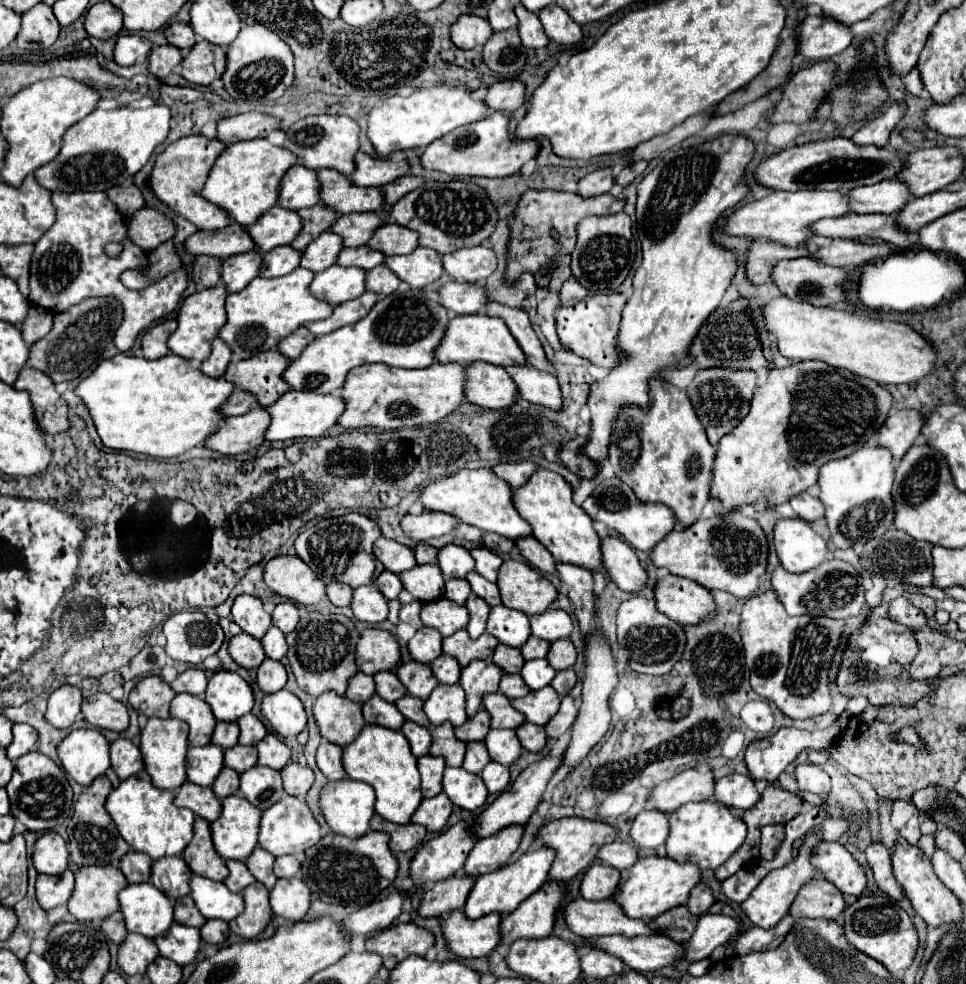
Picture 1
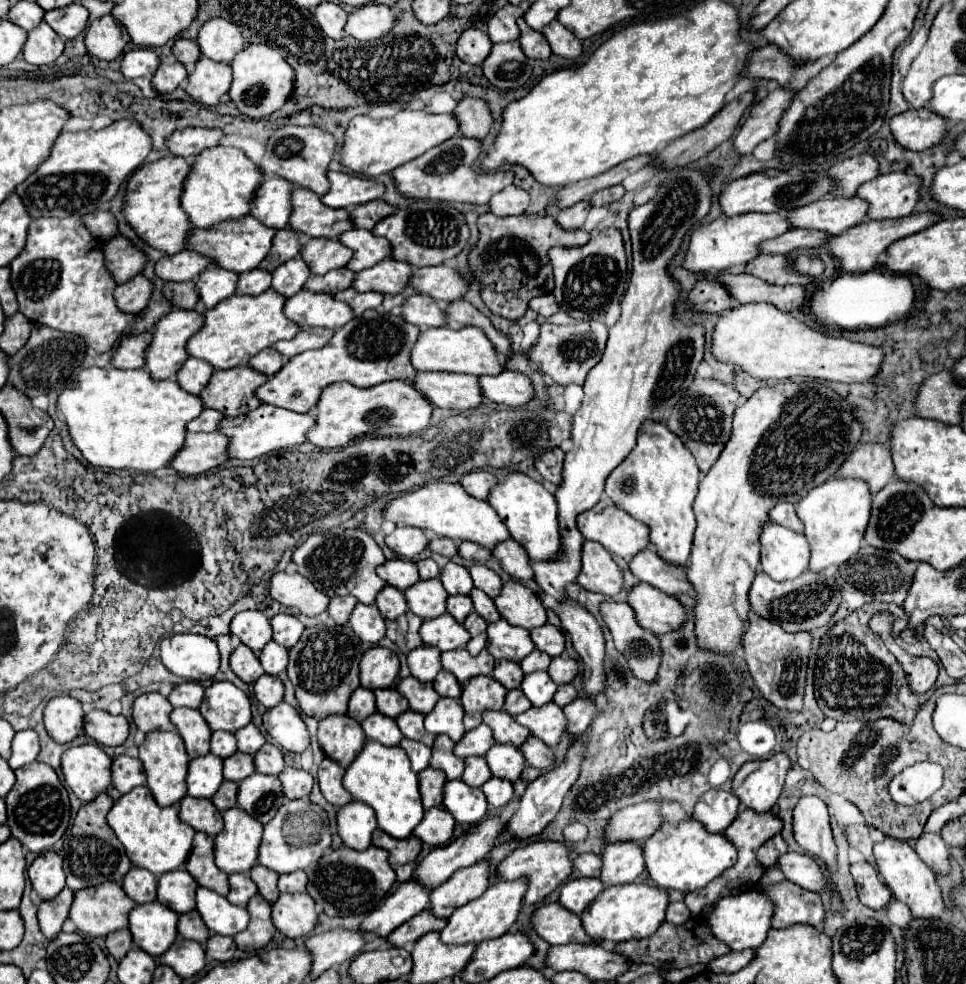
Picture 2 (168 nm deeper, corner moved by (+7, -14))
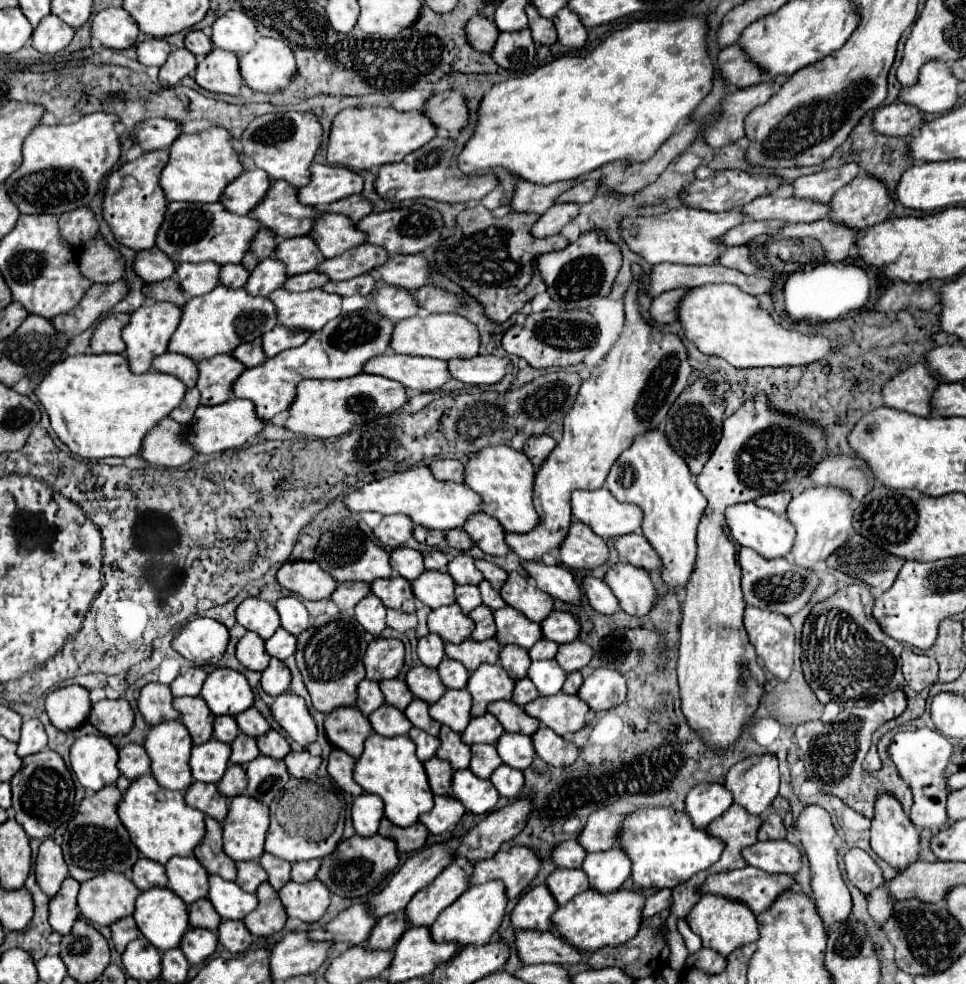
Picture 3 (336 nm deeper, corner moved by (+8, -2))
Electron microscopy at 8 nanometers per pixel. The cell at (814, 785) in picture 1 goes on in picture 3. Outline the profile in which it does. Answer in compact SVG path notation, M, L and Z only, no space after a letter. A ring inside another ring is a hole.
M807 806L803 814L797 820L797 830L799 830L799 840L803 844L803 850L807 854L809 866L811 866L811 890L813 890L813 900L817 906L817 914L823 920L825 930L835 928L843 920L849 918L851 914L851 894L849 888L845 886L839 866L837 866L837 848L835 848L835 828L831 824L831 816L821 808L821 806Z

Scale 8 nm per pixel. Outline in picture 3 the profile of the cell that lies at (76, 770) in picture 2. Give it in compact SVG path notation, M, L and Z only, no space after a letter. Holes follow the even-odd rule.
M101 734L81 736L71 746L71 768L79 782L91 792L117 782L117 760L117 748L107 736Z

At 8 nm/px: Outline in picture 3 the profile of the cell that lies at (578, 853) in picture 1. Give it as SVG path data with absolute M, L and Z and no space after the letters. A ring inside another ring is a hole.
M529 848L499 850L493 858L475 864L469 884L477 886L489 880L501 880L505 884L507 898L515 898L531 884L539 872L539 866L537 854L533 850L529 852Z

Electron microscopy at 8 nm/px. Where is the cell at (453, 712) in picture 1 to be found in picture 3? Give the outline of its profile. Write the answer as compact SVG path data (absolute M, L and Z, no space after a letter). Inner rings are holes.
M447 690L443 698L431 704L429 714L433 720L449 726L455 732L463 732L471 720L471 696L469 690Z

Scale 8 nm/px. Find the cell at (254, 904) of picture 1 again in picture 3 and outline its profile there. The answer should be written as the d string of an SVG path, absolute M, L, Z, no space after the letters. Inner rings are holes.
M263 882L257 888L259 906L245 916L245 926L253 936L271 936L283 930L287 922L285 906L279 900L279 894L271 888L269 882Z

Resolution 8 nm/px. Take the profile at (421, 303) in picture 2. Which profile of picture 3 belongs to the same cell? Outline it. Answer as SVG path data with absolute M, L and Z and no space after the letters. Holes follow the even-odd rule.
M393 286L373 288L371 298L373 298L377 312L395 323L403 318L419 314L419 306L417 306L415 298L411 296L411 292L407 292L403 288L393 288Z

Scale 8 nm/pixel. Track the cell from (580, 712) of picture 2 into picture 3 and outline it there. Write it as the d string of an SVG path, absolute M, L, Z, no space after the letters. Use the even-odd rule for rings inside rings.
M595 668L583 682L579 698L589 704L593 712L611 710L625 702L625 678L615 668Z

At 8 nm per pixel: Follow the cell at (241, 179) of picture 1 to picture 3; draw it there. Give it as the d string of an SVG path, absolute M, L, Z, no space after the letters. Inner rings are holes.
M211 126L195 134L179 134L169 146L169 160L161 170L159 184L167 200L217 202L225 186L243 172L237 154L231 148L231 134L221 126Z

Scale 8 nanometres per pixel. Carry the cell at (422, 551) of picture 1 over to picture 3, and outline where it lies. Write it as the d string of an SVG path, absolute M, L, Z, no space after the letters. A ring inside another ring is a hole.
M429 550L425 552L425 568L427 570L447 570L447 556L441 550Z

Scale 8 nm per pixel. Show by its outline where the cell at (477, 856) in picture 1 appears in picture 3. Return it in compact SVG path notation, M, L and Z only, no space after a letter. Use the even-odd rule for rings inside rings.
M455 862L449 864L429 886L419 890L405 908L407 924L415 926L431 926L435 918L453 904L465 890L469 888L467 872L459 868Z

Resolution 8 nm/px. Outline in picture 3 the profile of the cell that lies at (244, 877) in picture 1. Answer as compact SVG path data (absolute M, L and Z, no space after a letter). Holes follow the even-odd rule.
M237 862L237 886L245 892L255 894L257 886L267 880L267 872L259 862Z

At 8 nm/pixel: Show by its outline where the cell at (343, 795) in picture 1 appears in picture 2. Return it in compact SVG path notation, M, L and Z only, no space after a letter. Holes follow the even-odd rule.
M352 800L352 804L338 808L336 822L344 846L352 850L366 850L372 844L370 838L378 824L376 824L374 810L364 802Z

